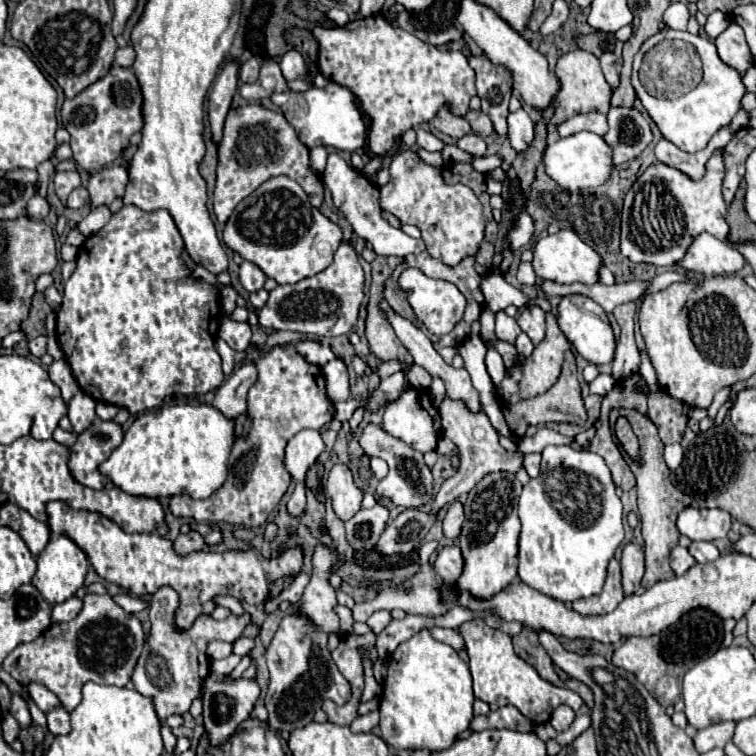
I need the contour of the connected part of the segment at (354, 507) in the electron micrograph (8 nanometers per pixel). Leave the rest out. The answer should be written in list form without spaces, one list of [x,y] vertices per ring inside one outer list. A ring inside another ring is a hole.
[[[335,464],[325,482],[325,494],[333,502],[333,510],[341,520],[353,518],[361,510],[363,492],[355,486],[351,470],[345,464]]]

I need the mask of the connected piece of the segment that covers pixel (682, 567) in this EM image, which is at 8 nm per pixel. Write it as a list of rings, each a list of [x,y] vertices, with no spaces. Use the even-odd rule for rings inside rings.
[[[675,546],[675,548],[671,550],[669,562],[671,562],[671,568],[673,568],[673,572],[675,572],[677,576],[683,574],[685,570],[689,570],[689,568],[695,564],[695,560],[693,560],[693,556],[689,556],[687,548],[681,548],[681,546]]]

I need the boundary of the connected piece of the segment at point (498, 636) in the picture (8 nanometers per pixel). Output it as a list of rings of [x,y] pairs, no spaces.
[[[473,618],[473,620],[465,622],[465,624],[461,624],[457,628],[457,632],[463,636],[465,648],[467,648],[467,654],[469,654],[469,670],[471,670],[471,676],[473,676],[475,698],[479,698],[479,700],[483,700],[487,704],[505,700],[507,704],[513,704],[515,708],[519,708],[535,724],[547,722],[551,718],[551,712],[559,704],[567,704],[575,712],[581,708],[583,700],[581,700],[579,694],[575,694],[573,690],[567,690],[567,688],[553,686],[551,682],[543,680],[535,672],[533,666],[529,666],[523,658],[519,658],[513,652],[511,636],[501,632],[501,630],[489,628],[483,622],[483,618]]]

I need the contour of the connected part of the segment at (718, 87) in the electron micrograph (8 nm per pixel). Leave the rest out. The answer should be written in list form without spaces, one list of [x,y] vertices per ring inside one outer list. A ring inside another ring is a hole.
[[[671,28],[661,30],[659,34],[655,34],[653,38],[649,38],[649,40],[643,44],[643,48],[639,50],[639,54],[637,54],[635,62],[633,62],[633,80],[635,80],[635,92],[637,92],[639,100],[643,102],[645,110],[649,112],[649,116],[653,118],[653,122],[659,126],[661,134],[663,134],[669,142],[673,142],[677,148],[681,148],[681,150],[685,150],[685,152],[699,152],[699,150],[703,150],[717,130],[729,126],[731,120],[733,120],[733,116],[735,116],[735,114],[739,112],[739,108],[741,108],[741,98],[743,98],[745,92],[747,92],[747,90],[745,90],[745,84],[743,84],[743,76],[741,76],[735,68],[727,66],[727,64],[719,58],[719,54],[717,54],[717,50],[715,50],[715,44],[713,44],[709,38],[705,40],[705,38],[699,36],[699,34],[679,32],[679,30],[671,30]],[[665,34],[673,34],[673,36],[681,38],[681,40],[689,40],[689,42],[697,48],[697,52],[699,52],[699,56],[701,56],[701,60],[703,60],[703,64],[705,64],[705,72],[707,72],[707,90],[693,90],[693,92],[687,92],[685,96],[679,96],[677,100],[661,100],[661,98],[649,96],[649,94],[645,92],[645,88],[641,88],[641,82],[637,80],[637,72],[639,72],[639,66],[641,66],[641,56],[643,56],[649,48],[653,48],[653,44],[657,44],[657,40],[669,38],[669,36],[665,36]]]

